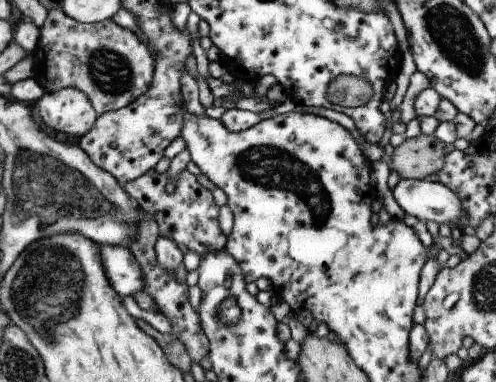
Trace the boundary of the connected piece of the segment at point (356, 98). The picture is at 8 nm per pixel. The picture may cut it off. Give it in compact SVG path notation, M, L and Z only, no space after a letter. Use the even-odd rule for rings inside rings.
M340 74L328 84L328 100L340 106L356 108L368 104L373 94L372 84L360 76Z

